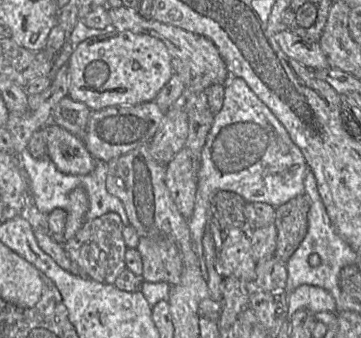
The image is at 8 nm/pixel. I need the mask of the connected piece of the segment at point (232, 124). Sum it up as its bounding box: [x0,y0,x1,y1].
[188,77,310,280]

